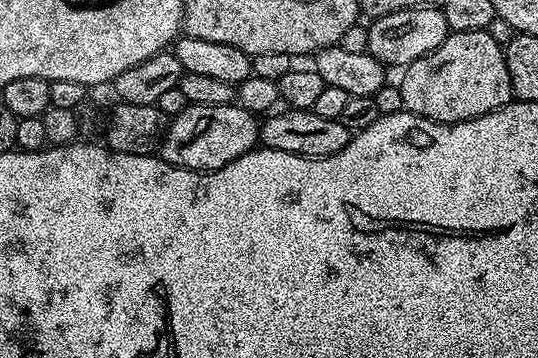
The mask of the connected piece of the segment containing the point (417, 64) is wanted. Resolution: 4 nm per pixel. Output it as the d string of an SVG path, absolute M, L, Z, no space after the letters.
M486 30L451 32L433 52L410 62L402 71L403 79L397 82L403 101L403 109L434 122L464 122L477 116L485 116L512 101L511 81L504 47L493 40Z

